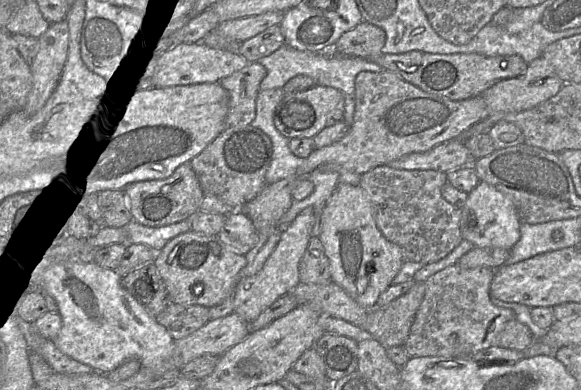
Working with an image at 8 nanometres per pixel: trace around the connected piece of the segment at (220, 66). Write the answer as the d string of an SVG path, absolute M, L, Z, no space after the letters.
M179 43L162 55L162 65L158 74L161 86L172 87L199 83L216 83L226 76L243 69L249 62L237 53L214 49L202 43Z

